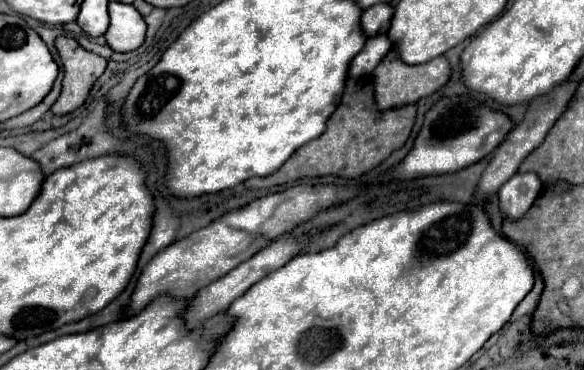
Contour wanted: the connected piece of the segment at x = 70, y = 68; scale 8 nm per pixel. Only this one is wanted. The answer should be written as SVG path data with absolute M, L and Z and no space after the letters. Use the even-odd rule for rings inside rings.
M66 36L56 38L56 50L64 64L64 82L60 98L54 102L52 112L56 116L64 116L84 104L94 82L104 74L106 60L84 50L76 40Z

